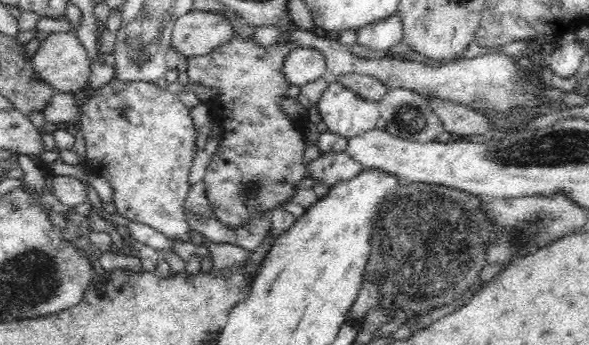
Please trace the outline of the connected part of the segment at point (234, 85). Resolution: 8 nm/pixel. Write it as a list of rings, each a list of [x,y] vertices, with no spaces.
[[[235,37],[216,47],[211,53],[186,56],[190,81],[219,90],[220,94],[219,97],[206,102],[212,116],[223,128],[223,138],[217,152],[211,155],[204,182],[207,199],[211,202],[214,215],[220,223],[228,227],[245,227],[253,217],[286,203],[295,194],[295,185],[303,181],[305,175],[314,180],[314,185],[322,183],[329,188],[341,181],[349,181],[363,171],[363,166],[351,160],[351,156],[347,153],[331,153],[329,155],[331,159],[315,159],[309,164],[303,164],[307,142],[303,130],[305,123],[301,120],[287,119],[280,109],[282,98],[289,98],[287,91],[290,86],[283,76],[282,67],[287,54],[296,47],[292,41],[262,47],[252,37],[250,39]]]

